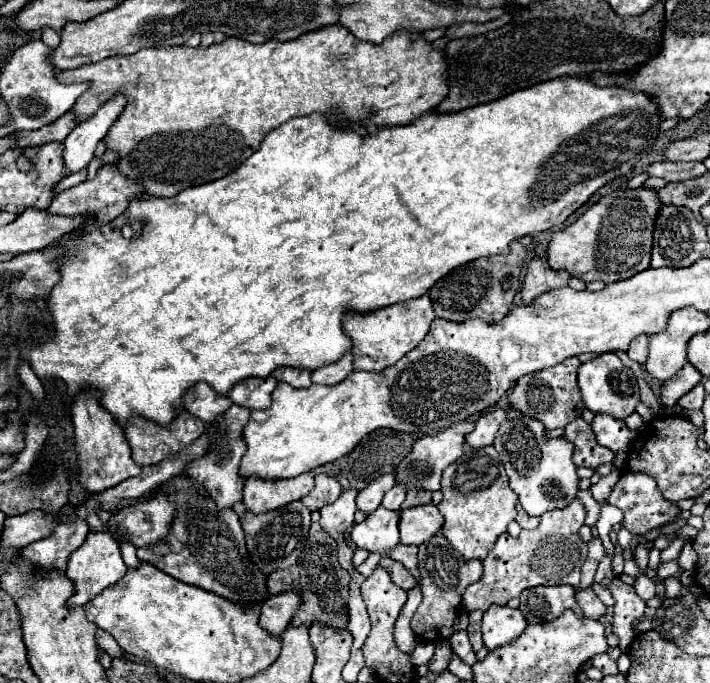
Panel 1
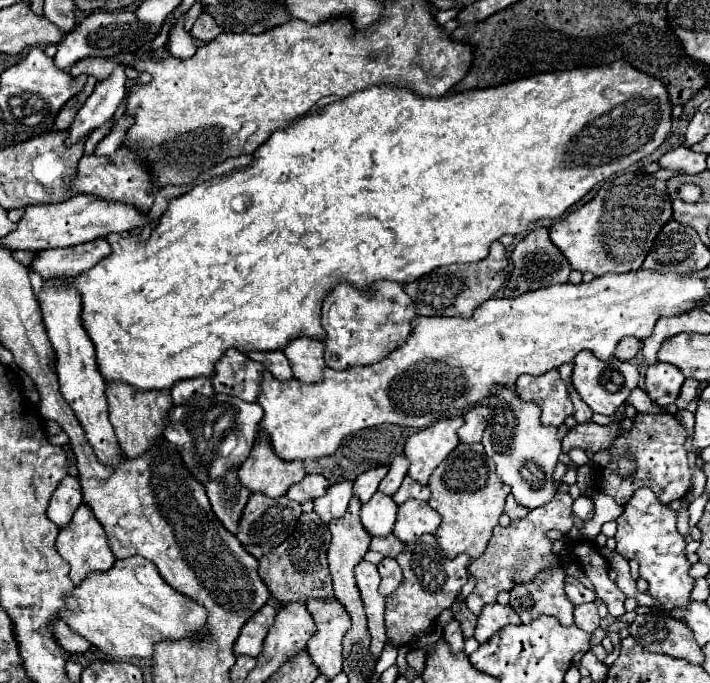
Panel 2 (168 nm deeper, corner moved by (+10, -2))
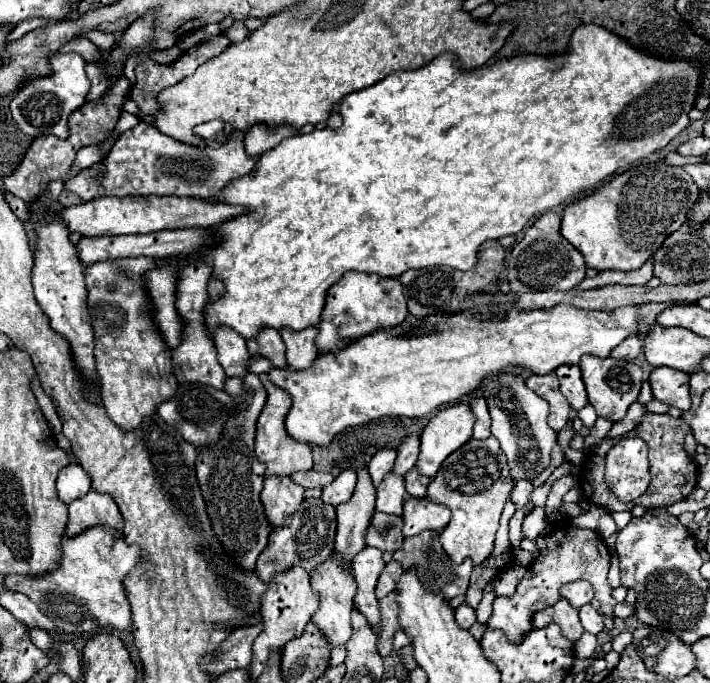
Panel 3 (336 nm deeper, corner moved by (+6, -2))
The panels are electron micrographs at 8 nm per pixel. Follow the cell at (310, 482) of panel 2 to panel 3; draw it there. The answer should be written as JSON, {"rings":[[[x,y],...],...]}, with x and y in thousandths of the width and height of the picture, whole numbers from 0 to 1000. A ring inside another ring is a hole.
{"rings":[[[420,690],[420,693],[414,693],[411,695],[411,701],[420,707],[420,710],[425,710],[425,713],[459,713],[470,698],[465,695],[465,693],[454,693],[454,690]]]}

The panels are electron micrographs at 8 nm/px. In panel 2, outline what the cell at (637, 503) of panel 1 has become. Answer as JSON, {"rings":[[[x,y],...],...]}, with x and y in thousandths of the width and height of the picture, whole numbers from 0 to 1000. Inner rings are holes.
{"rings":[[[904,713],[893,719],[887,734],[879,739],[879,751],[868,760],[868,807],[879,818],[896,818],[901,824],[901,845],[913,851],[913,868],[930,877],[935,898],[941,898],[949,886],[969,886],[977,857],[977,848],[969,842],[972,824],[966,821],[966,795],[952,775],[952,757],[955,751],[930,736],[921,719]]]}

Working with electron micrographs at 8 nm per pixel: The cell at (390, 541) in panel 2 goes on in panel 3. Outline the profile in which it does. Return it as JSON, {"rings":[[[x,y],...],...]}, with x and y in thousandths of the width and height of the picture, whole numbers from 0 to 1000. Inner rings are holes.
{"rings":[[[530,748],[515,780],[515,795],[538,807],[561,807],[569,795],[566,757]]]}

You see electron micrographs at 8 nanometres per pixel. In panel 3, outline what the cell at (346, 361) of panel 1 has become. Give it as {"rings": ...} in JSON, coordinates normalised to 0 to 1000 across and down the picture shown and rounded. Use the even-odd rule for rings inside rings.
{"rings":[[[406,479],[394,482],[397,499],[403,502],[403,529],[411,540],[434,540],[445,520],[445,490],[448,490],[448,479],[431,479],[425,485],[414,485]]]}

